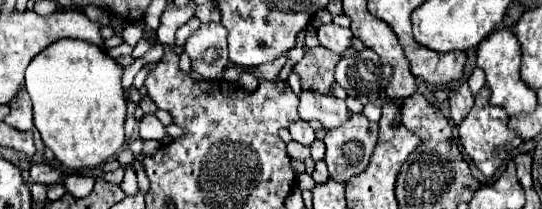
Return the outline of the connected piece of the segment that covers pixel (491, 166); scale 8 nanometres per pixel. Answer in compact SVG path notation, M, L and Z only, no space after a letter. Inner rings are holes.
M482 88L482 92L476 96L474 100L474 108L470 110L470 114L466 116L466 120L458 126L458 138L464 146L464 152L472 158L472 162L478 166L478 170L486 176L492 178L494 172L498 170L498 166L510 158L510 154L522 144L518 134L508 130L508 114L504 112L504 108L498 106L490 106L488 102L490 98L490 90Z

